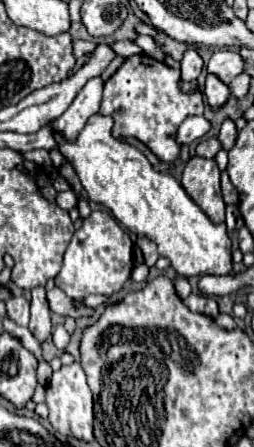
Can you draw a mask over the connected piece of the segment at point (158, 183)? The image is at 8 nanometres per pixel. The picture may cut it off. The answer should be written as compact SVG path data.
M96 113L88 119L74 141L66 141L60 131L54 131L58 149L78 173L88 199L108 207L128 231L152 239L158 245L158 253L170 259L178 275L232 273L226 225L214 225L172 175L154 171L144 153L112 135L112 127L114 119L110 115Z

